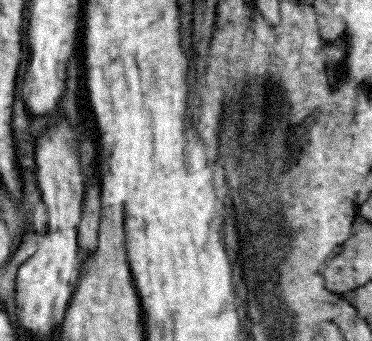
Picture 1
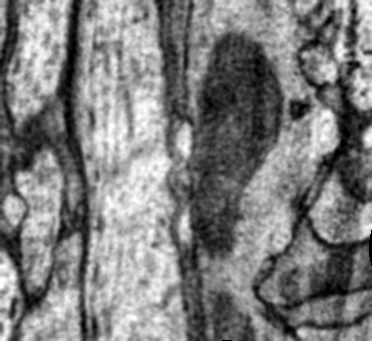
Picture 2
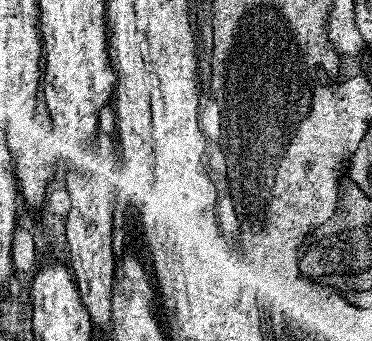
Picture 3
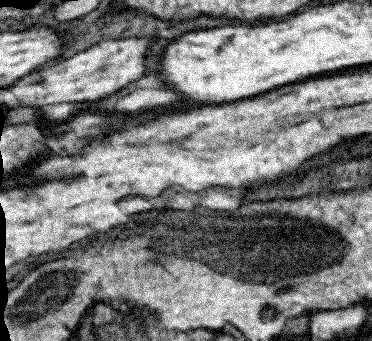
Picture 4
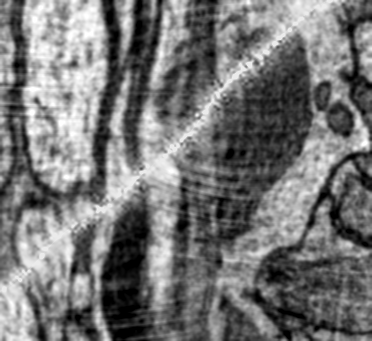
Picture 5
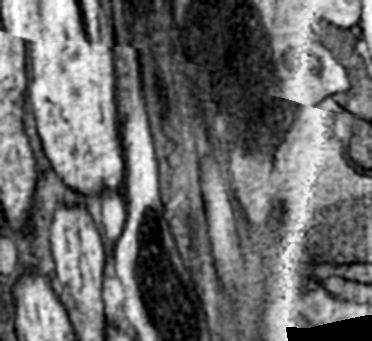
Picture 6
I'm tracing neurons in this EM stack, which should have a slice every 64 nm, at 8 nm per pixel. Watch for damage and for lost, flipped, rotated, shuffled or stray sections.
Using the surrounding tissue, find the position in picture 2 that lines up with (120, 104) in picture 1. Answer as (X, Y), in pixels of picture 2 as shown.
(100, 86)

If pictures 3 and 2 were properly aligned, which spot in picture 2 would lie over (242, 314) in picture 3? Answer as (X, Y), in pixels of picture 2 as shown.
(163, 317)

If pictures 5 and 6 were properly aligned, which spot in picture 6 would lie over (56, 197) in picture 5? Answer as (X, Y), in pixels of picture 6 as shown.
(88, 193)

